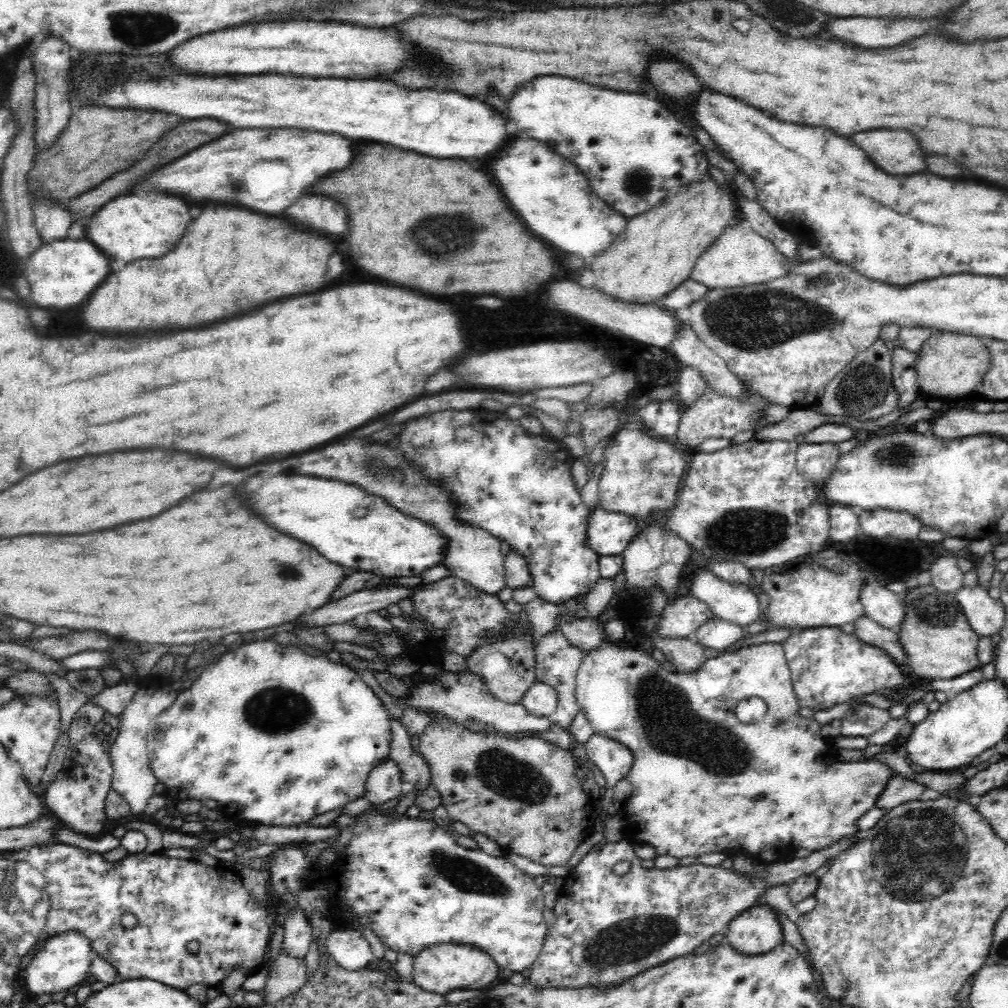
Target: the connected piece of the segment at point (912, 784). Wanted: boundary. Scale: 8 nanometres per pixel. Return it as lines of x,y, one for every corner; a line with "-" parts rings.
894,775
888,778
886,786
882,788
882,792
878,794
874,807
880,809
891,810
900,803
918,799
918,796
926,790
915,780
904,779
902,775

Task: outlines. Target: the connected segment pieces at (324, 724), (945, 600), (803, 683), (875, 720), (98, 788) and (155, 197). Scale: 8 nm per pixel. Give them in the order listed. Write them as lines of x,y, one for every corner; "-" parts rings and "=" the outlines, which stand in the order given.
272,640
244,644
238,650
225,652
217,661
203,668
198,679
187,689
178,690
174,702
163,710
151,723
147,734
147,749
149,763
156,782
164,784
165,798
172,804
188,799
215,800
219,809
234,810
244,820
254,820
266,826
300,826
306,820
336,810
356,798
364,796
364,784
368,772
378,762
388,758
390,744
390,713
384,703
358,676
355,669
348,665
334,663
321,656
311,656
301,650
301,645
276,644
=
932,584
918,585
908,588
900,601
904,603
904,620
896,634
904,649
907,665
921,680
958,678
960,674
982,666
976,657
979,637
968,625
951,593
935,590
=
840,627
800,629
780,644
791,670
798,704
802,708
828,710
866,694
880,693
884,689
897,691
903,687
904,673
885,650
861,642
=
869,704
860,705
855,711
848,710
842,721
844,736
870,736
891,719
889,710
=
92,733
86,735
77,745
75,750
64,761
63,769
57,777
47,786
44,804
63,827
74,830
78,834
95,837
97,833
102,834
102,826
106,820
104,813
104,800
110,790
110,776
112,776
112,765
110,765
110,755
108,755
109,745
106,743
106,734
96,739
=
127,192
98,209
86,225
86,238
92,240
104,256
130,264
134,260
160,258
162,254
170,252
184,236
190,220
190,208
176,195
156,192
134,195

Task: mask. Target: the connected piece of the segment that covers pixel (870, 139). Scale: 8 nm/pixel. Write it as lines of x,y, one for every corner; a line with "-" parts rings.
906,130
858,132
852,136
852,142
860,146
876,166
892,176
910,176
926,170
924,152

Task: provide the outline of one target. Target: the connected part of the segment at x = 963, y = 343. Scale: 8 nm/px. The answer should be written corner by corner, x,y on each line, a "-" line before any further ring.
935,330
918,354
920,392
937,400
958,398
974,392
974,388
984,382
984,375
992,370
992,357
985,341
981,337

